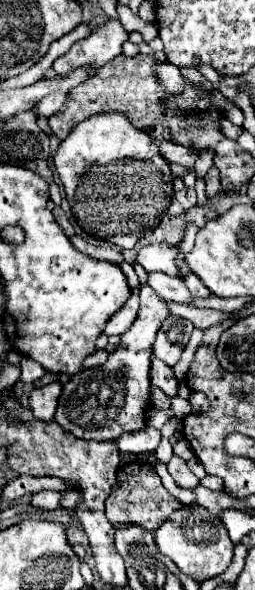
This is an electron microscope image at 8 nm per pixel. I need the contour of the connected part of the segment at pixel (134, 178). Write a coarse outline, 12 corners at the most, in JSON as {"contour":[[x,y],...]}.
{"contour":[[120,112],[80,122],[54,164],[78,226],[134,248],[174,176]]}

